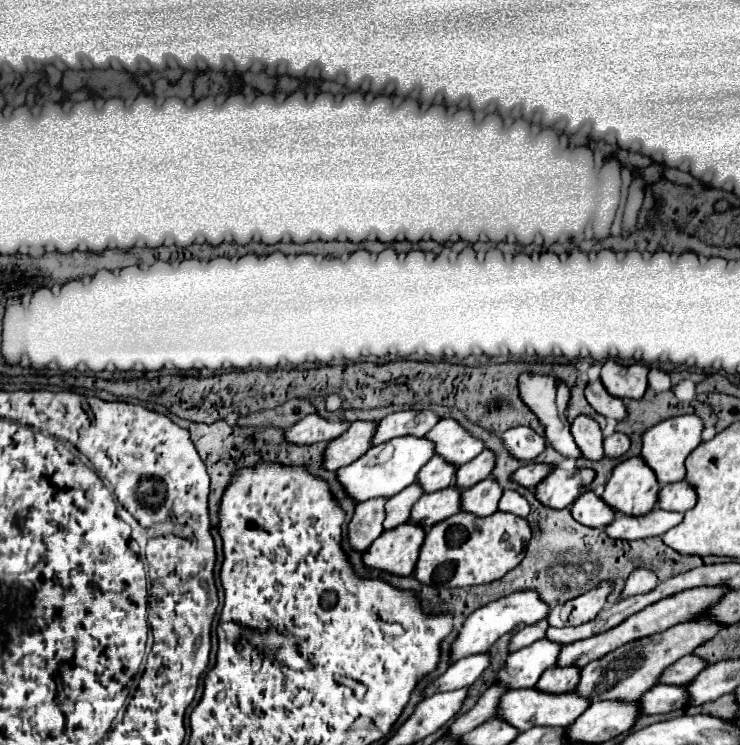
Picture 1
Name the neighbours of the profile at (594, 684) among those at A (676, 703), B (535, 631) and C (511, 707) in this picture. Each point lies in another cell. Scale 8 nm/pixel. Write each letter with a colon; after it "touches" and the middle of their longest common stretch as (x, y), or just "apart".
A: touches (648, 689)
B: apart
C: touches (582, 694)

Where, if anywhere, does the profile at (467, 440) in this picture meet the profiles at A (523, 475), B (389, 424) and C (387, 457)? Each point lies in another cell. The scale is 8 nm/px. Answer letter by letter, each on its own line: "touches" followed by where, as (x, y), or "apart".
A: apart
B: touches (433, 426)
C: touches (432, 443)

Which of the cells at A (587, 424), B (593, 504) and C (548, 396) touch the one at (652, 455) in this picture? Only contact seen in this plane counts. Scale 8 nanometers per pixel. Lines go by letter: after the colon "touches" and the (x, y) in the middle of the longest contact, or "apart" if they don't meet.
A: apart
B: apart
C: apart

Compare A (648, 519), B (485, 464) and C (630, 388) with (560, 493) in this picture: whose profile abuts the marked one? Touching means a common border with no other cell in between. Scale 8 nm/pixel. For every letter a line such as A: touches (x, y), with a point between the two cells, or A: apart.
A: apart
B: apart
C: apart

